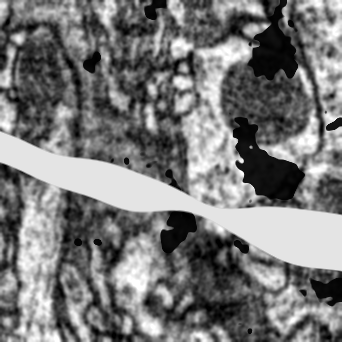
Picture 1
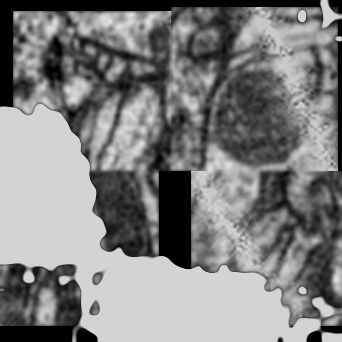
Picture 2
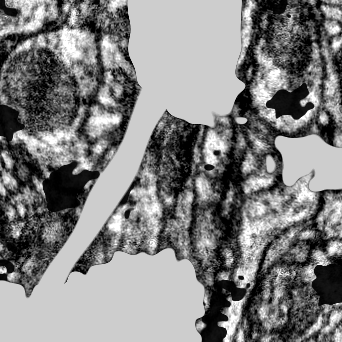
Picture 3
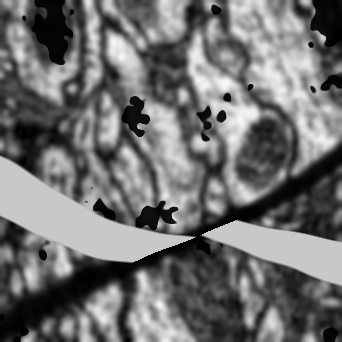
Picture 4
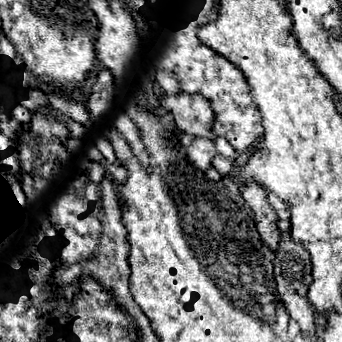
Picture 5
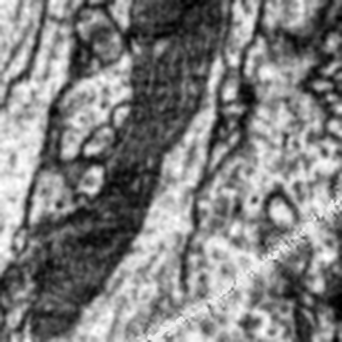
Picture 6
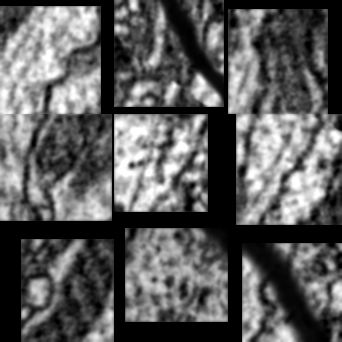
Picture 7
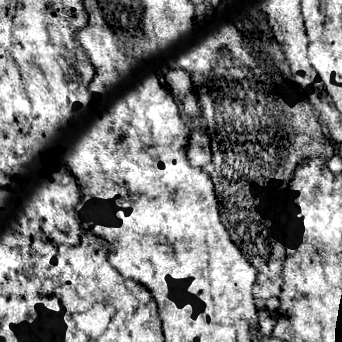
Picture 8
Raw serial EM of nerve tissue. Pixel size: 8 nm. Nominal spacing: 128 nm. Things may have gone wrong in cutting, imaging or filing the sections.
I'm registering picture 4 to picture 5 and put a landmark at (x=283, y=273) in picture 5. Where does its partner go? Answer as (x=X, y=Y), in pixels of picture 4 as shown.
(x=259, y=327)

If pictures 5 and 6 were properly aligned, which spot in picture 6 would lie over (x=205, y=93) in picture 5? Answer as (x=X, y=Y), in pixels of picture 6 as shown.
(x=96, y=124)

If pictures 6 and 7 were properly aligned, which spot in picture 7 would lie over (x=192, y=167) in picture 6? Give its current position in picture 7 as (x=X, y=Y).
(x=253, y=279)

